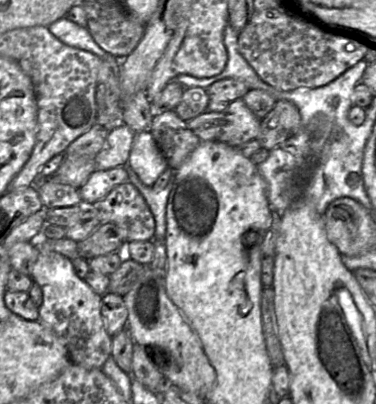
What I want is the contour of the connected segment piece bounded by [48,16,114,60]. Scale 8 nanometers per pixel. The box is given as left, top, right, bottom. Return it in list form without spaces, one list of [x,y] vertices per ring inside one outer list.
[[[65,16],[53,22],[48,28],[57,39],[68,46],[91,52],[101,60],[114,58],[95,42],[87,28],[75,24]]]

